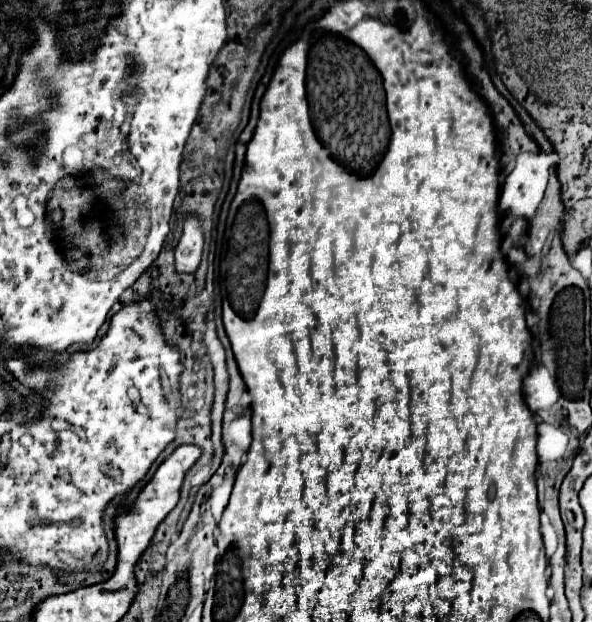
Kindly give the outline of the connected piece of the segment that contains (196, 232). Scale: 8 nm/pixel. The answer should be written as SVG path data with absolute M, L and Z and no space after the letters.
M187 217L183 235L175 247L175 269L177 273L193 273L203 253L203 231L195 217Z

